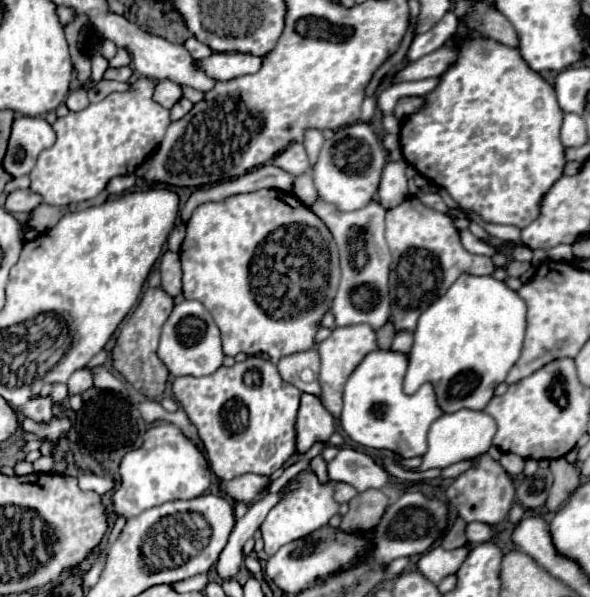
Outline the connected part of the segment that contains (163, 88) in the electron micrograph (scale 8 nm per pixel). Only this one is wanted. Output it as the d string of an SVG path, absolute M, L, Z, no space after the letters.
M161 80L157 82L157 88L155 88L155 100L161 104L161 106L167 106L167 108L173 108L183 96L183 90L179 84L171 82L171 80Z

